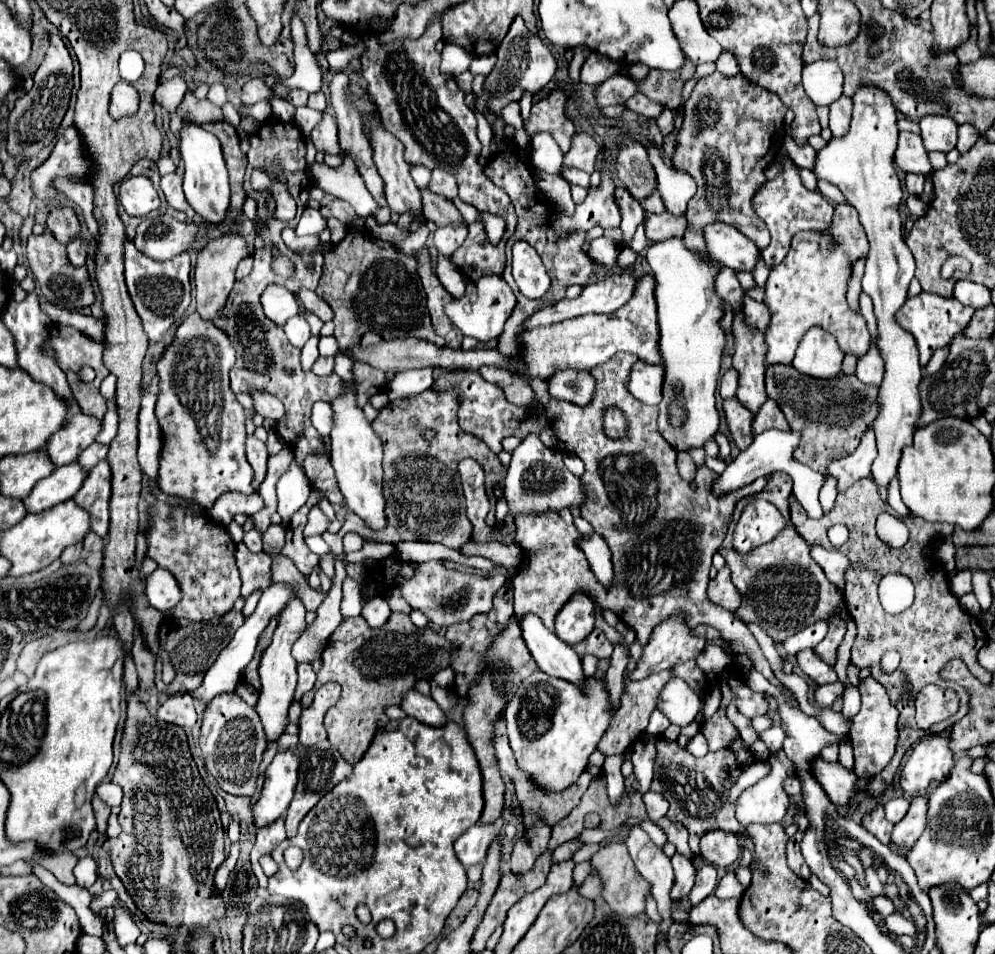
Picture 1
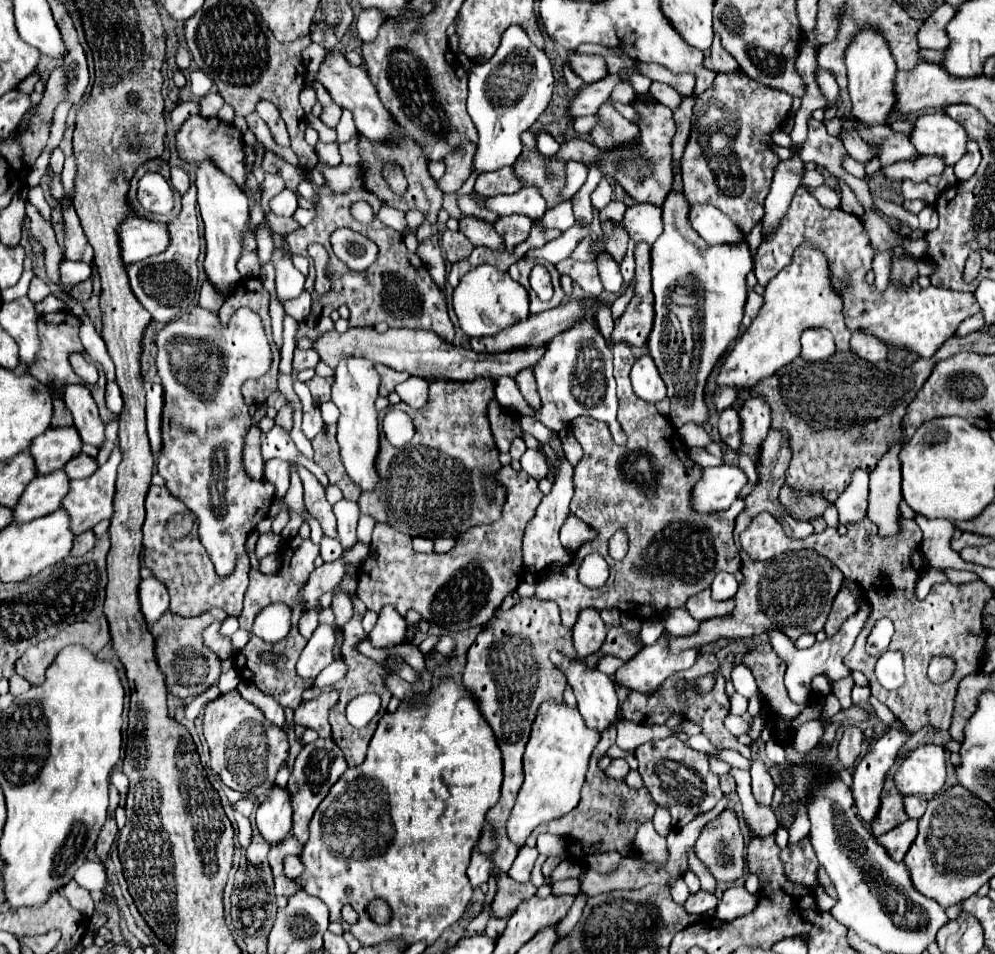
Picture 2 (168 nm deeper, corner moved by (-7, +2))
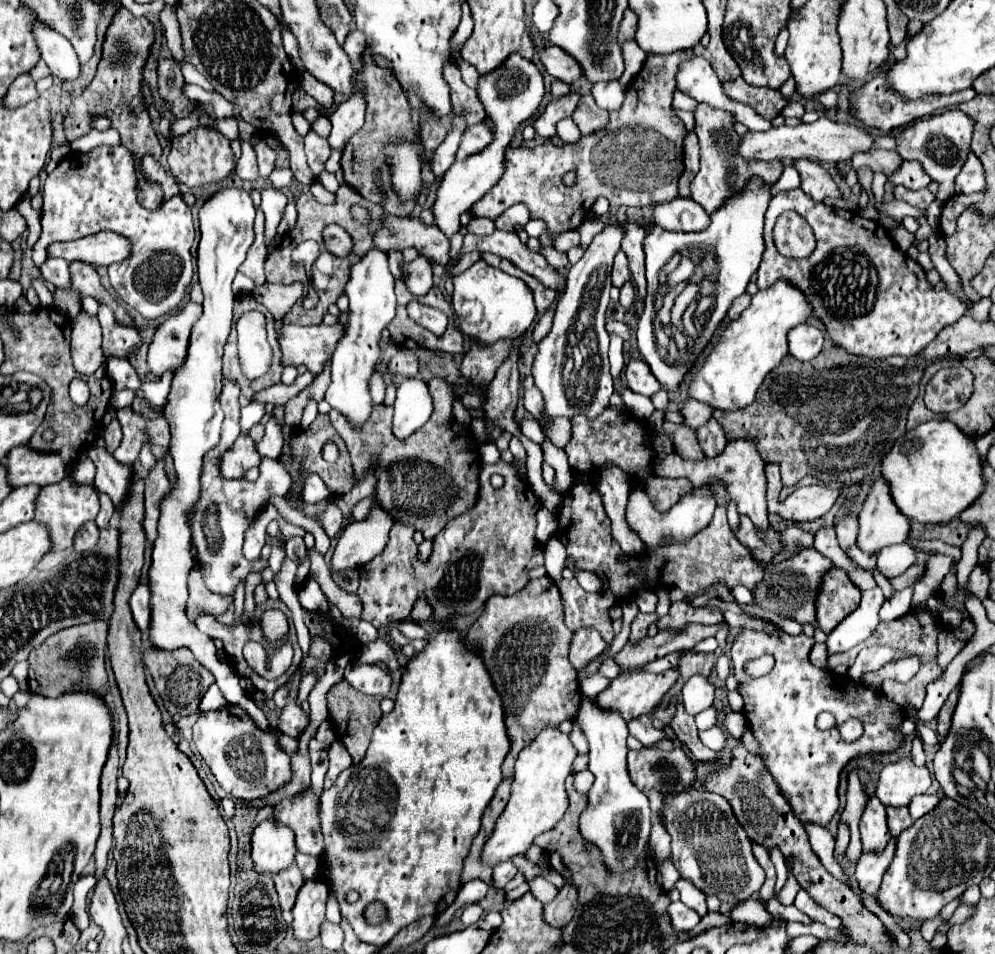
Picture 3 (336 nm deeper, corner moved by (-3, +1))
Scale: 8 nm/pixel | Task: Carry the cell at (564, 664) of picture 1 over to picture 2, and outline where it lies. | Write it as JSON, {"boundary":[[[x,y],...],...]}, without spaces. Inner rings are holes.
{"boundary":[[[551,651],[551,661],[565,675],[567,683],[573,687],[579,713],[583,715],[587,727],[605,731],[609,727],[609,723],[613,723],[617,719],[617,709],[619,709],[619,699],[617,699],[613,681],[607,675],[603,675],[601,671],[595,671],[593,667],[589,667],[585,659],[569,659],[561,651]]]}

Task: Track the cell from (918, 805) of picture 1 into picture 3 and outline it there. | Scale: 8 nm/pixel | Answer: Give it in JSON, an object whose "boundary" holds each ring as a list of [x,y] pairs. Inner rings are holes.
{"boundary":[[[891,840],[881,854],[871,854],[871,852],[861,854],[857,868],[855,868],[857,886],[863,892],[875,896],[879,886],[881,886],[881,878],[883,878],[887,866],[891,864],[893,856],[895,856],[895,840]]]}

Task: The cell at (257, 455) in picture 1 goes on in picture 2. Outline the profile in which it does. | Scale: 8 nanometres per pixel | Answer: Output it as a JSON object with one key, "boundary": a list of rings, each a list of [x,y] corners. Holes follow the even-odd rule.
{"boundary":[[[253,425],[247,433],[245,449],[243,449],[245,471],[253,481],[261,481],[263,473],[265,473],[265,459],[261,455],[261,435],[263,435],[263,431],[257,425]]]}

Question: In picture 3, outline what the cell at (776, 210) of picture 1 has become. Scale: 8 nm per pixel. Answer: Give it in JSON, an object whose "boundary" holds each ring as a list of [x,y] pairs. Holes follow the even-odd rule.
{"boundary":[[[801,188],[785,190],[773,196],[769,210],[765,214],[765,242],[767,242],[767,250],[763,254],[757,272],[759,290],[767,290],[777,280],[787,280],[789,284],[799,288],[805,294],[807,304],[811,304],[813,318],[817,318],[825,326],[825,332],[831,338],[831,342],[843,348],[847,354],[873,358],[873,360],[889,358],[889,356],[905,356],[905,358],[917,356],[939,334],[941,328],[957,322],[967,312],[967,306],[961,300],[957,300],[947,290],[935,290],[927,282],[925,270],[897,248],[887,228],[883,228],[877,220],[867,220],[853,210],[839,210],[839,208],[829,208],[825,204],[817,204]],[[785,210],[799,212],[813,228],[817,238],[817,248],[809,258],[803,260],[783,258],[775,248],[773,226],[777,216]]]}

